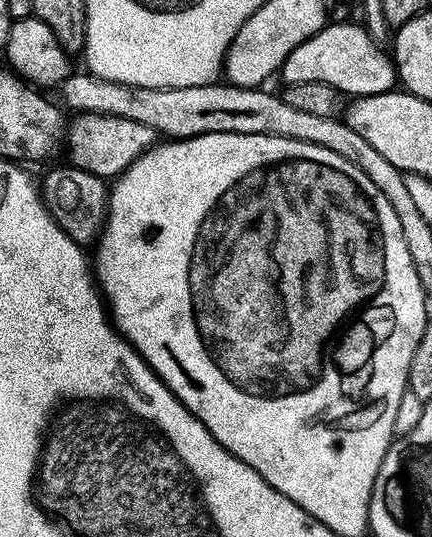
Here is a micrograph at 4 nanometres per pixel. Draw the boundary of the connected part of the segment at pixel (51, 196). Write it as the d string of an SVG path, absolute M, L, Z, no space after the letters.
M68 167L53 169L45 178L40 178L41 200L49 209L60 229L82 247L89 247L101 236L109 207L109 190L106 178L97 177L87 169Z

